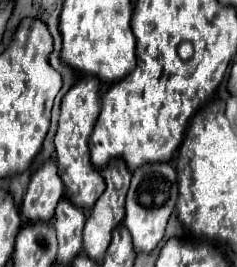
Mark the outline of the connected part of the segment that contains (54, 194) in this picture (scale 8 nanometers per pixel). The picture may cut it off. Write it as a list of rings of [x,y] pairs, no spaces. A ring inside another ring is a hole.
[[[46,161],[32,177],[22,201],[22,213],[30,221],[50,221],[62,199],[62,181],[54,161]]]

